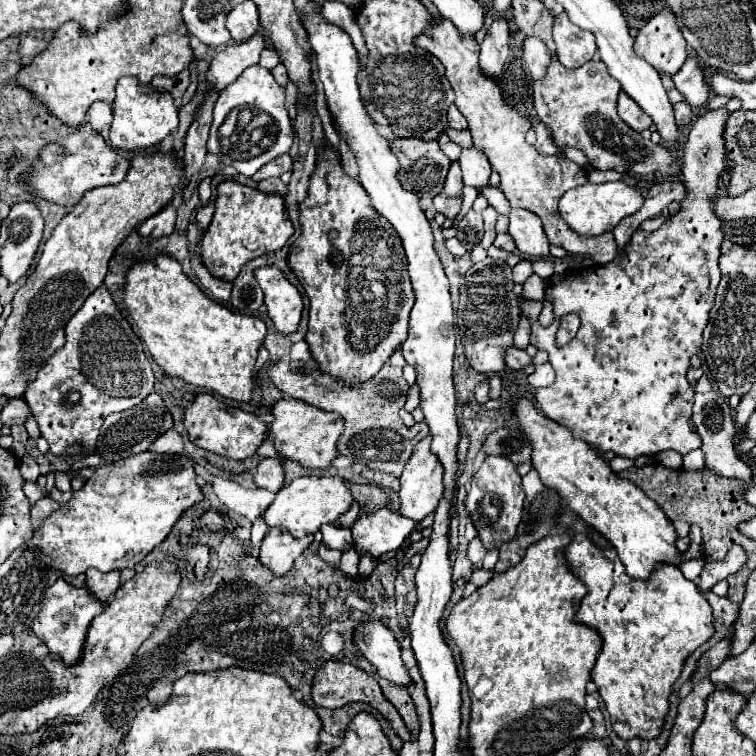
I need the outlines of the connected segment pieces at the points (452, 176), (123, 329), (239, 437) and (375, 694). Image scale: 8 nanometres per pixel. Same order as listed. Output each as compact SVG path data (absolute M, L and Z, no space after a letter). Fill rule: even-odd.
M453 162L449 168L449 174L447 174L447 180L445 180L445 188L443 188L445 196L449 196L449 198L463 198L463 180L461 180L459 172L461 172L459 164Z
M97 288L77 310L77 314L67 322L65 326L65 346L47 360L47 366L39 370L39 376L27 384L25 400L29 408L33 410L33 416L39 424L41 436L49 442L49 448L53 454L67 454L71 446L81 446L85 454L95 452L95 442L99 436L99 428L103 420L113 412L123 412L133 406L137 406L141 400L145 400L153 392L153 370L145 356L143 342L135 336L123 314L119 312L117 304L109 296L107 288ZM69 392L79 392L81 400L77 404L69 404L67 396Z
M205 392L193 396L191 404L185 408L183 424L195 446L233 460L245 460L253 456L261 446L261 442L265 440L265 432L267 432L267 424L261 422L255 414L245 412L241 408L229 408L221 400Z
M327 660L315 674L313 684L311 684L311 698L317 706L325 706L325 708L341 708L349 702L367 702L371 704L375 710L379 710L389 722L393 722L393 730L399 734L401 740L409 740L409 730L405 728L399 712L395 710L395 706L383 696L381 686L377 684L377 680L373 676L369 676L367 672L363 672L361 668L341 662L341 660Z

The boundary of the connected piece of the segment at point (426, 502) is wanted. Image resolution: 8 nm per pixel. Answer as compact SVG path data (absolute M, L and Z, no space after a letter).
M427 436L415 446L415 450L413 450L411 458L407 460L405 470L403 470L401 478L399 478L401 480L399 514L405 516L405 518L411 518L415 522L421 522L425 516L433 514L439 500L441 500L441 496L443 496L443 466L439 464L437 456L431 452L429 442L431 442L431 438Z

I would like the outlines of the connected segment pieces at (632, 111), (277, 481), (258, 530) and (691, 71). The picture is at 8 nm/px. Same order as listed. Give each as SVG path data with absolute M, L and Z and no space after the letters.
M619 94L619 102L617 102L617 110L623 122L627 122L635 132L643 132L651 126L651 118L625 94Z
M265 458L259 462L257 472L253 474L257 488L277 492L283 486L283 466L279 458Z
M261 516L253 522L253 530L251 530L251 546L253 546L253 556L257 558L257 552L259 552L259 544L261 544L261 540L265 538L265 534L267 534L267 526L263 526L265 522L261 520Z
M689 56L685 60L681 70L673 76L673 82L675 82L675 88L685 96L685 102L689 102L693 108L701 108L707 104L711 90L705 82L703 72L697 66L695 58Z

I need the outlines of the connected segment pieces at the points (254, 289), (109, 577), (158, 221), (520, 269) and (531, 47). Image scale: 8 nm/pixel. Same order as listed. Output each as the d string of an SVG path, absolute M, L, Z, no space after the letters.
M259 256L245 264L245 268L239 272L239 276L233 280L233 292L231 292L231 306L241 314L253 314L263 304L263 292L253 276L253 270L259 266L269 264L267 256Z
M91 568L87 574L87 588L101 600L101 602L107 602L121 586L119 582L119 576L121 572L99 572L95 568Z
M167 204L167 208L159 210L155 216L147 218L139 226L139 234L145 238L159 238L159 236L169 236L175 228L175 206Z
M521 260L517 266L513 266L513 280L517 284L523 284L529 276L531 276L531 262L529 260Z
M527 38L523 42L523 62L533 78L541 78L551 62L551 52L539 38Z

